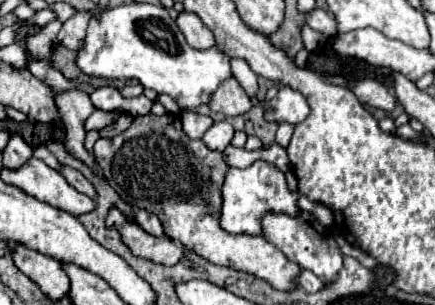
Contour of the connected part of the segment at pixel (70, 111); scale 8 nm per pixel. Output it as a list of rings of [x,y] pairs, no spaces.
[[[64,91],[64,93],[58,93],[56,99],[58,99],[58,109],[62,115],[62,121],[66,125],[66,139],[64,139],[66,151],[70,155],[74,155],[76,159],[84,161],[94,173],[98,173],[96,161],[92,159],[88,149],[84,147],[84,135],[86,135],[84,123],[94,112],[94,105],[92,105],[88,93]]]

